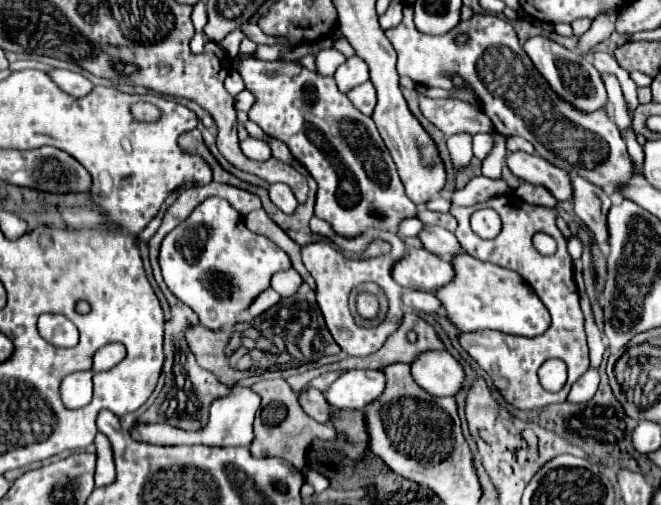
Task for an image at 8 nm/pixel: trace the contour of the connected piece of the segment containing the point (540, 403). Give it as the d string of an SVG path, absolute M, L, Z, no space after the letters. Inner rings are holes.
M514 193L510 195L500 195L492 197L480 205L474 207L454 207L450 213L458 221L456 229L456 239L460 247L472 255L478 257L480 261L488 261L506 269L512 269L522 275L522 279L536 291L540 301L546 305L552 323L546 329L546 333L538 337L518 337L518 335L508 335L500 331L474 331L474 333L460 333L458 341L462 349L480 365L482 371L486 371L498 389L498 393L504 397L506 403L510 403L516 409L540 409L548 407L552 403L562 403L566 401L566 395L572 387L572 383L582 377L588 371L588 347L586 347L586 331L584 331L584 315L580 309L578 301L578 291L574 283L574 271L572 271L572 259L566 251L566 241L560 235L560 229L556 227L556 217L558 211L556 207L538 207L538 205L528 205ZM478 209L494 209L500 219L502 219L502 231L496 239L492 241L482 241L480 237L474 235L470 229L470 215ZM536 233L548 233L558 241L558 251L554 255L542 255L536 251L532 245L532 237ZM546 359L562 359L568 365L568 381L558 393L546 391L538 383L538 367Z

